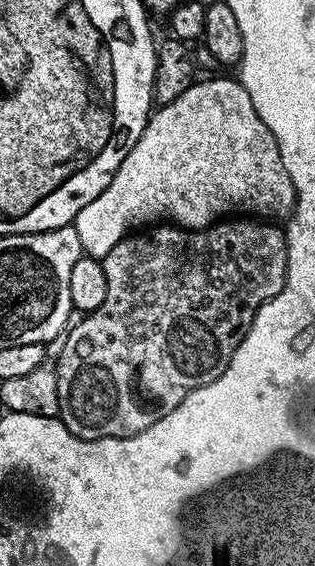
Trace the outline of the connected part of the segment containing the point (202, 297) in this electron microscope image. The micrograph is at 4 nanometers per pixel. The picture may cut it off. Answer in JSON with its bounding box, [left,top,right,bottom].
[55,220,289,442]

